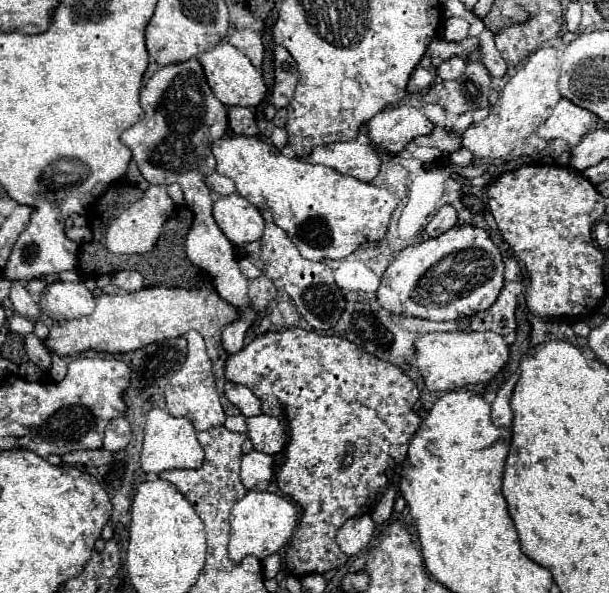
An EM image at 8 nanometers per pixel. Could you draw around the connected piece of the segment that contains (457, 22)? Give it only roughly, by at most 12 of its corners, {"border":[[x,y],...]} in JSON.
{"border":[[461,17],[445,19],[443,39],[463,41],[469,23]]}

